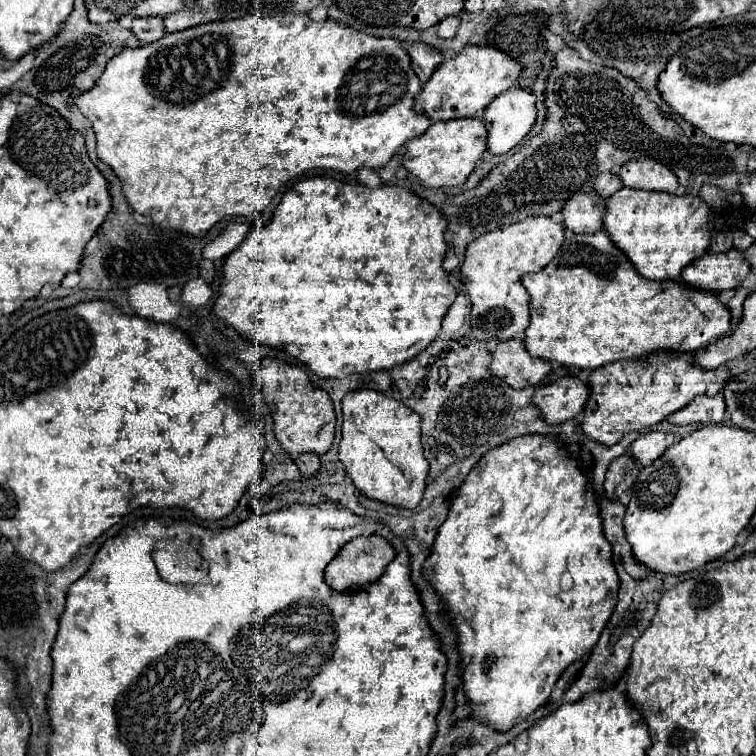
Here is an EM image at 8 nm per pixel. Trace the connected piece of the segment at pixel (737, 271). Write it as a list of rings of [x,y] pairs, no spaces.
[[[729,249],[725,253],[705,253],[683,269],[683,281],[705,291],[725,291],[735,289],[749,275],[751,265],[743,259],[739,249]]]

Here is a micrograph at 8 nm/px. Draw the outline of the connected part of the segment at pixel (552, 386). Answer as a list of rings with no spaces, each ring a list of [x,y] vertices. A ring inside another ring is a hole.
[[[561,377],[535,389],[533,403],[543,411],[543,419],[559,425],[583,413],[591,395],[591,387],[579,377]]]

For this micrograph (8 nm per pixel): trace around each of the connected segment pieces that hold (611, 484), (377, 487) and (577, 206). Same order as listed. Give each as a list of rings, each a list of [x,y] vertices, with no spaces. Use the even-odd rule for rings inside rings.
[[[623,453],[609,465],[607,477],[605,477],[607,497],[617,499],[639,477],[639,463],[635,461],[637,459],[631,453]]]
[[[375,389],[349,391],[343,397],[341,433],[339,459],[343,461],[353,485],[365,497],[407,509],[419,505],[429,463],[423,455],[421,417],[415,411],[403,401],[391,399]]]
[[[575,193],[563,209],[563,225],[575,233],[595,233],[603,229],[607,201],[599,193]]]

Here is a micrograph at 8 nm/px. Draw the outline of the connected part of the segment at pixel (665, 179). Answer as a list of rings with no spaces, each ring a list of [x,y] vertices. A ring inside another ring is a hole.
[[[639,157],[629,161],[627,165],[621,167],[619,177],[623,179],[625,187],[633,187],[633,189],[675,193],[679,187],[677,175],[651,157]]]

